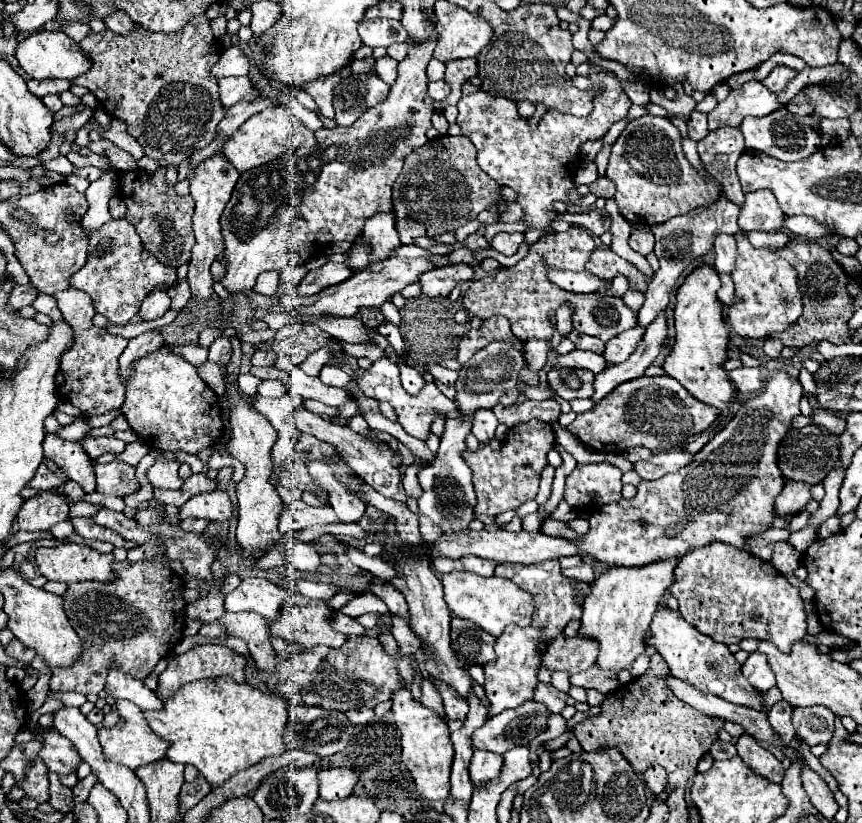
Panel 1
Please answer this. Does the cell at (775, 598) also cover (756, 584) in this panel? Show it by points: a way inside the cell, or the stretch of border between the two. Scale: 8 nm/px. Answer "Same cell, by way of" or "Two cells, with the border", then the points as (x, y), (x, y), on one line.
Same cell, by way of (768, 591)

